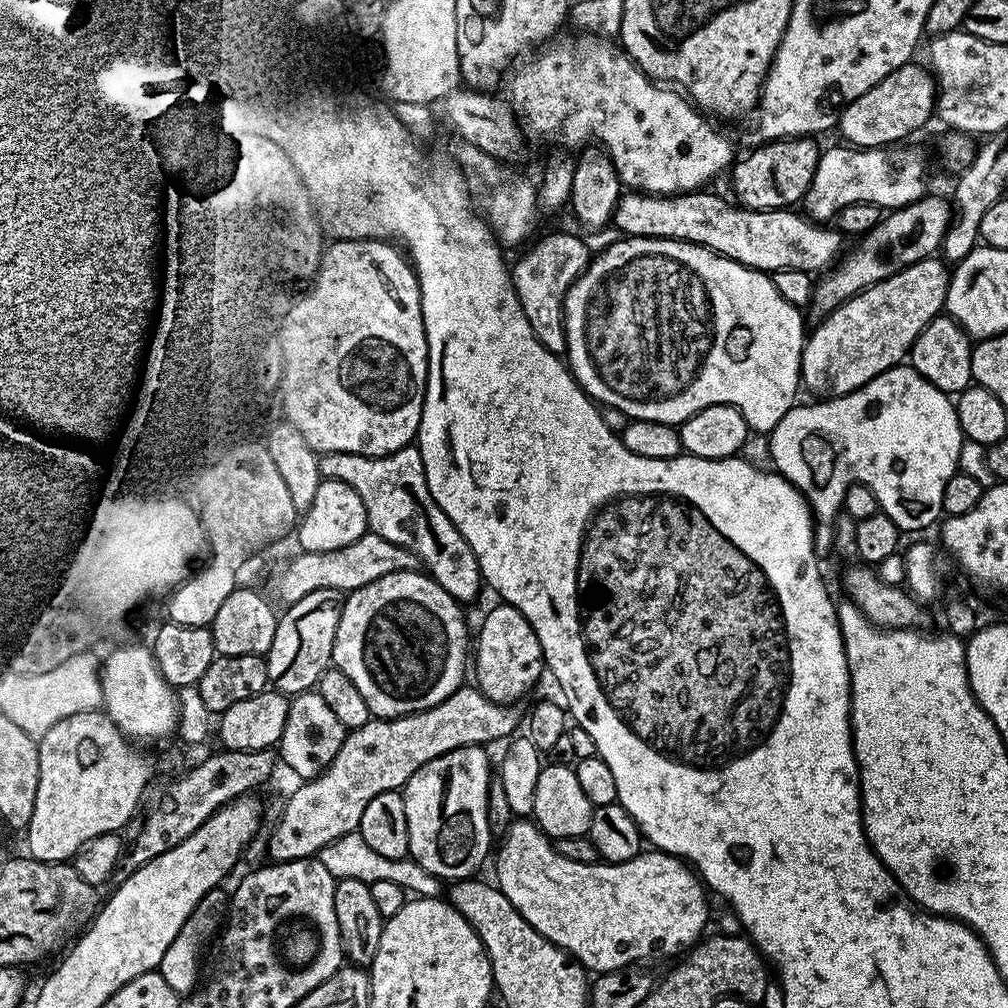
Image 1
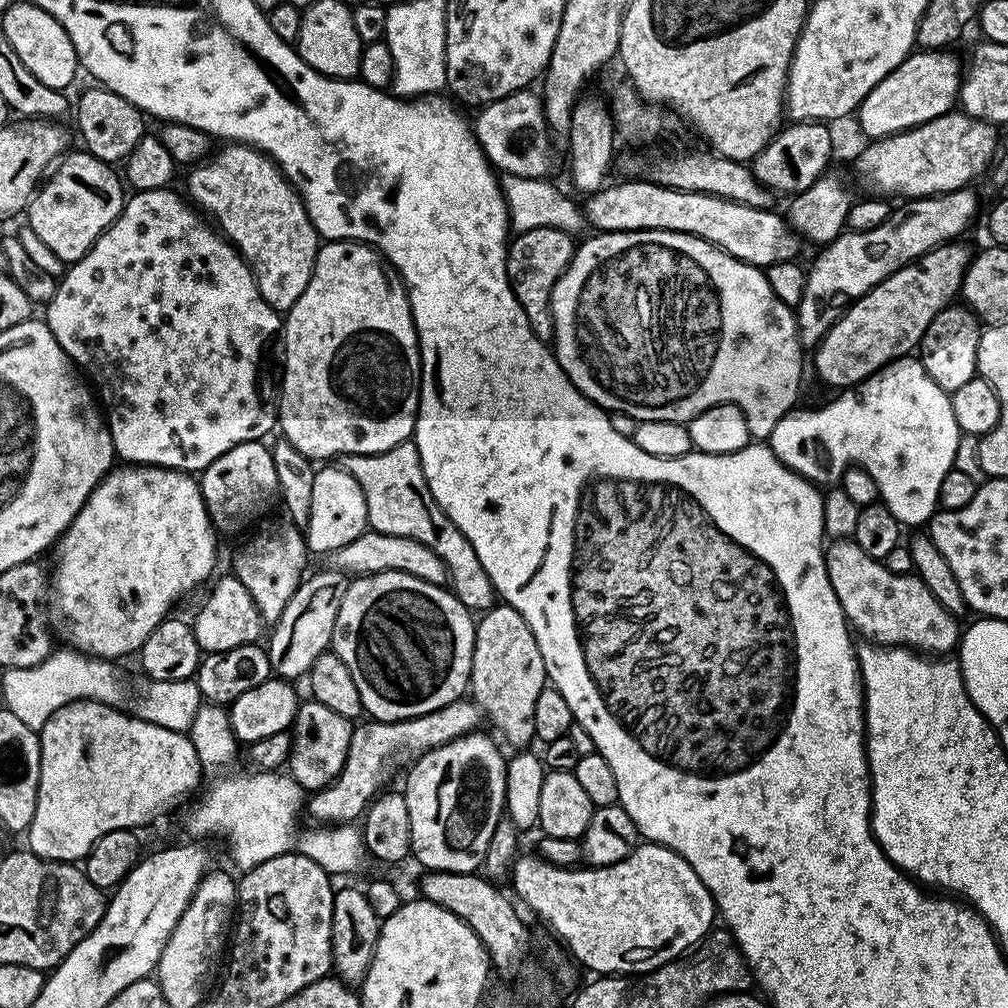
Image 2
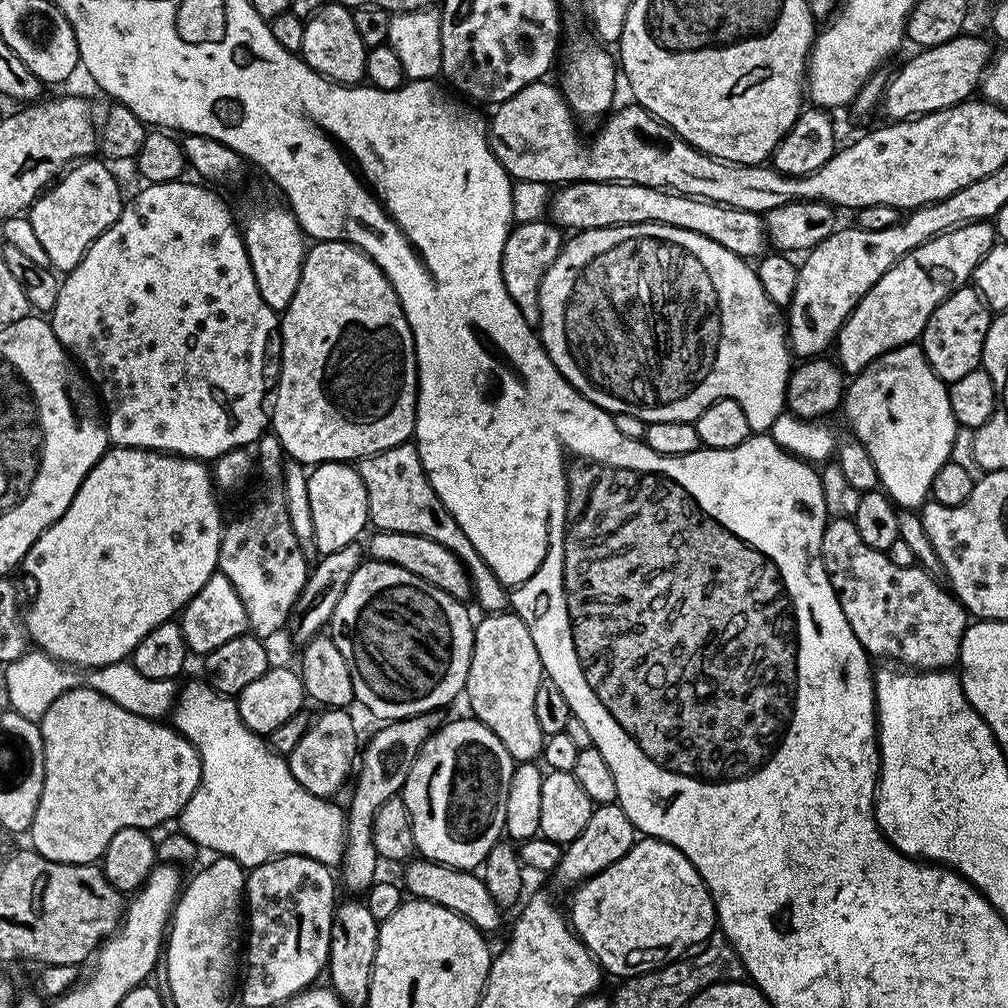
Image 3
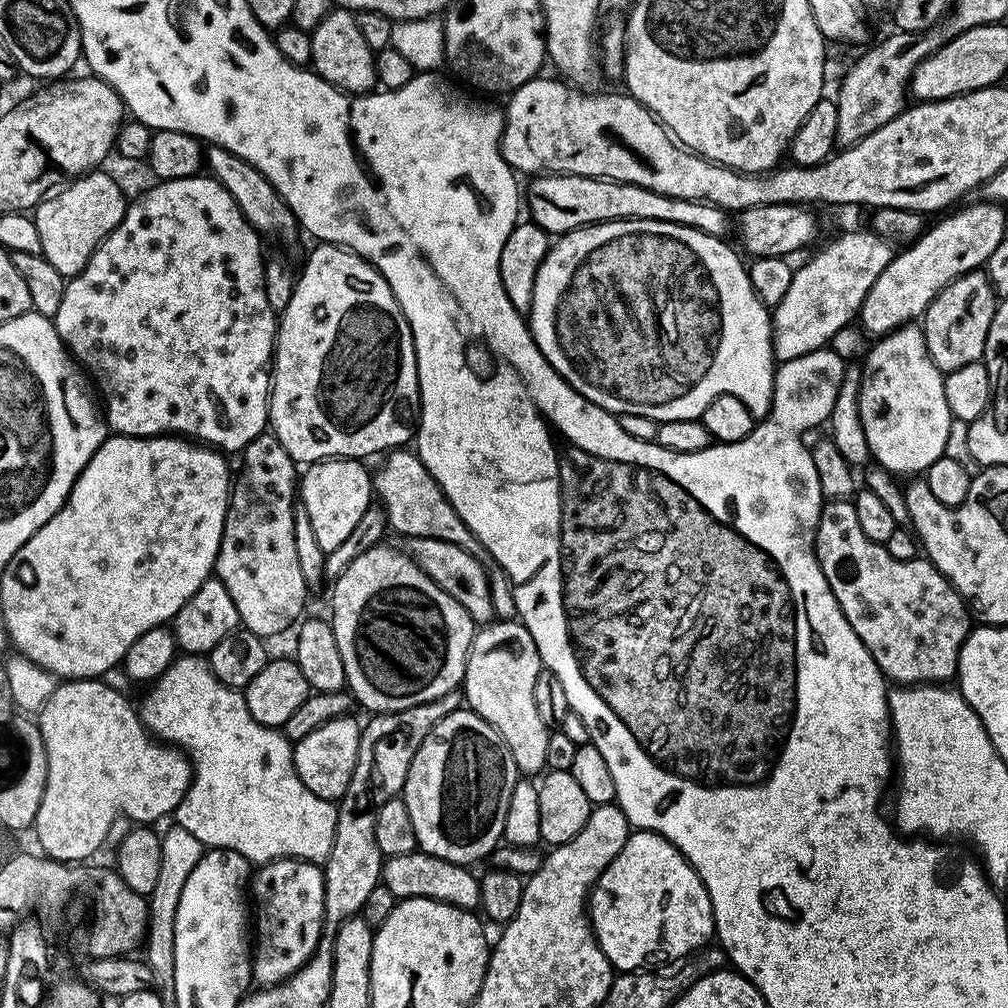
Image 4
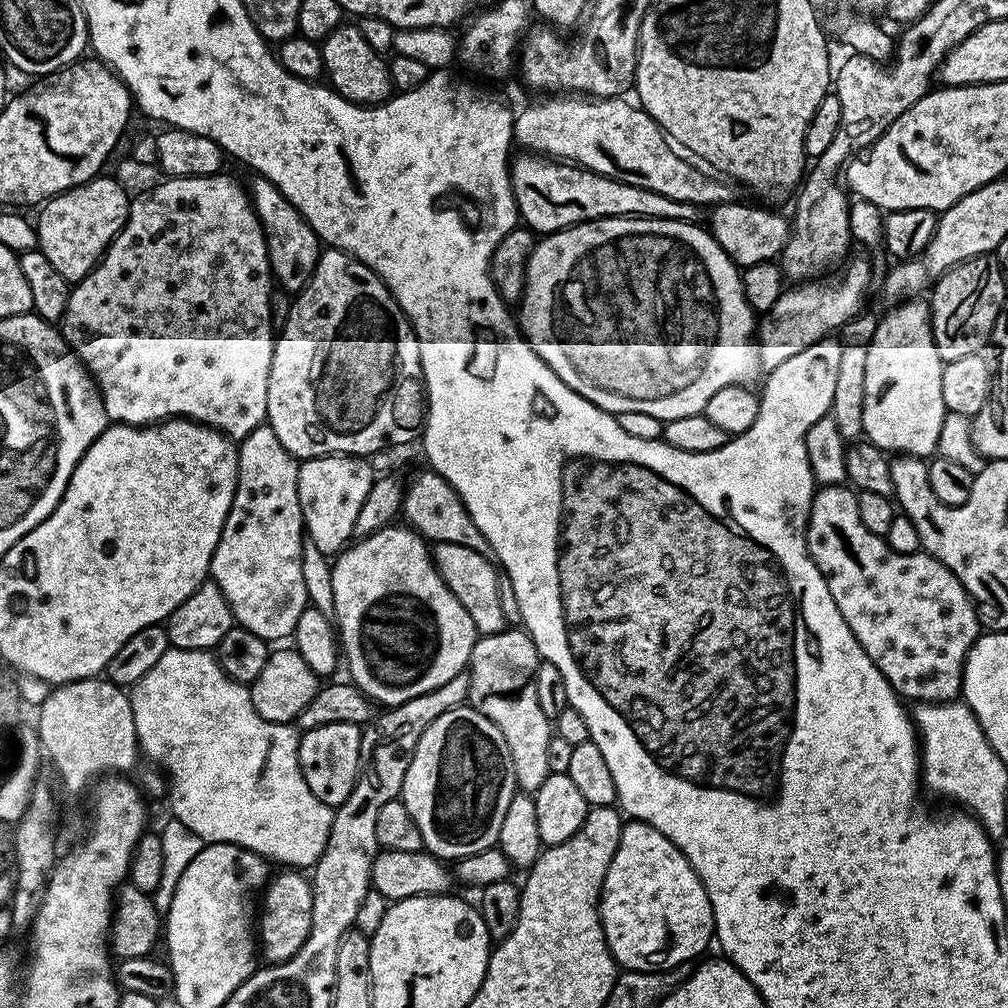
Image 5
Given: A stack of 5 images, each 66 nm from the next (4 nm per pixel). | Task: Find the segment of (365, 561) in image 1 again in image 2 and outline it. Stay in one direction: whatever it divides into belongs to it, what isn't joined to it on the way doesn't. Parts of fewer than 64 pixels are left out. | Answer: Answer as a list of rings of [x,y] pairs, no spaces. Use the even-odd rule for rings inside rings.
[[[365,530],[358,538],[354,538],[354,542],[331,553],[330,560],[332,560],[331,567],[335,571],[343,572],[352,578],[379,572],[401,572],[410,574],[422,582],[441,586],[448,584],[448,571],[442,558],[438,558],[438,554],[430,550],[430,546],[422,546],[422,542],[414,542],[414,538],[398,538],[394,534]]]

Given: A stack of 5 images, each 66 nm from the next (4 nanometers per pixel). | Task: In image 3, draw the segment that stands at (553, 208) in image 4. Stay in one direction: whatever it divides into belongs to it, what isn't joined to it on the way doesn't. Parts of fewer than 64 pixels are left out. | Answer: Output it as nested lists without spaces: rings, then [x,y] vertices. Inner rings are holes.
[[[597,180],[565,184],[551,193],[550,216],[564,230],[609,228],[615,224],[665,224],[710,238],[736,256],[759,258],[766,252],[766,224],[757,213],[641,184],[607,184]]]

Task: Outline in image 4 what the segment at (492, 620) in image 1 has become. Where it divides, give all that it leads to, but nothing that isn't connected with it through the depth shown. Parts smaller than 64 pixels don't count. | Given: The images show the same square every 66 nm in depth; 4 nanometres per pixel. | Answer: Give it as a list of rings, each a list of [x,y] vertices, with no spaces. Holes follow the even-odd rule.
[[[497,619],[483,625],[473,635],[462,681],[462,696],[467,707],[498,730],[514,758],[517,773],[528,778],[549,767],[550,726],[542,722],[538,705],[534,702],[534,682],[538,682],[541,667],[538,646],[534,646],[534,638],[527,626],[519,619]]]

